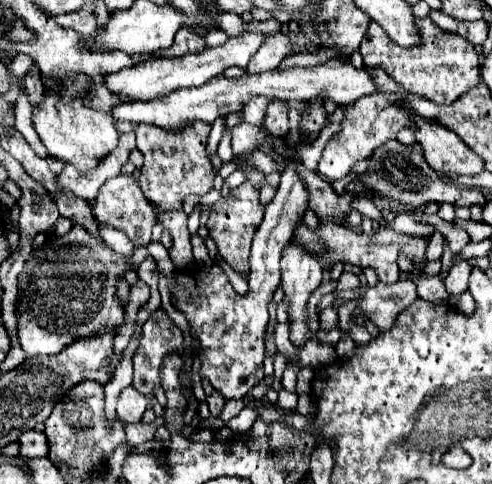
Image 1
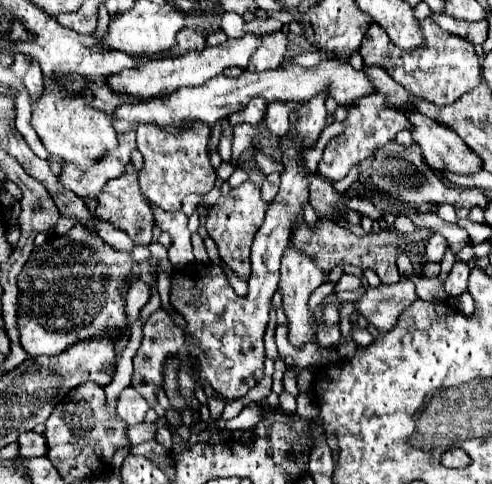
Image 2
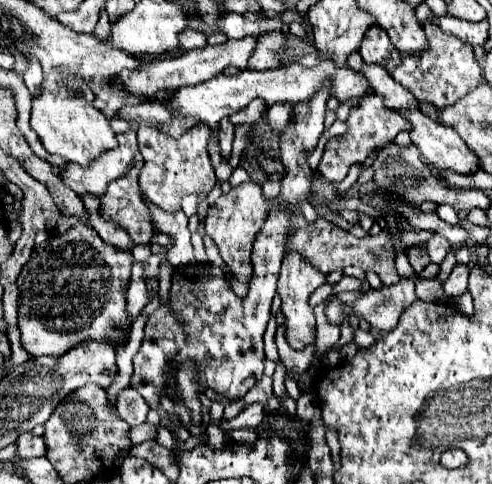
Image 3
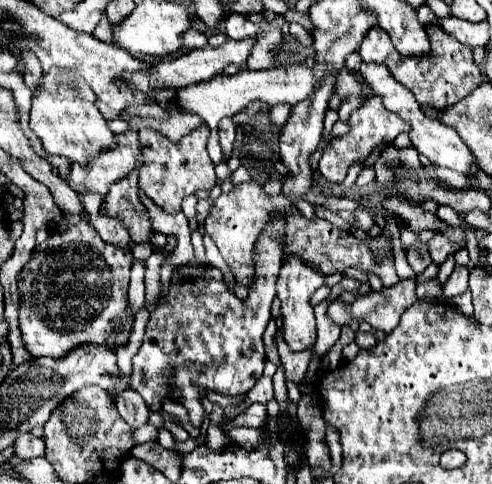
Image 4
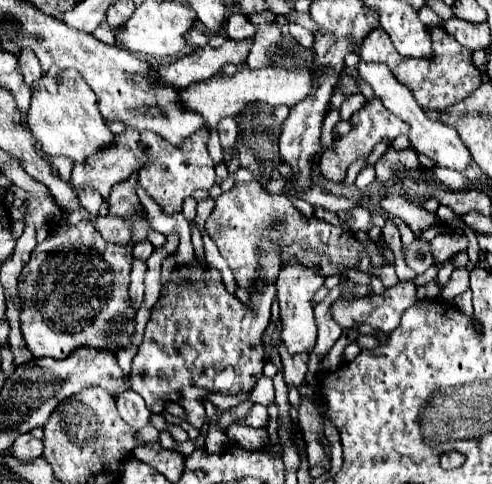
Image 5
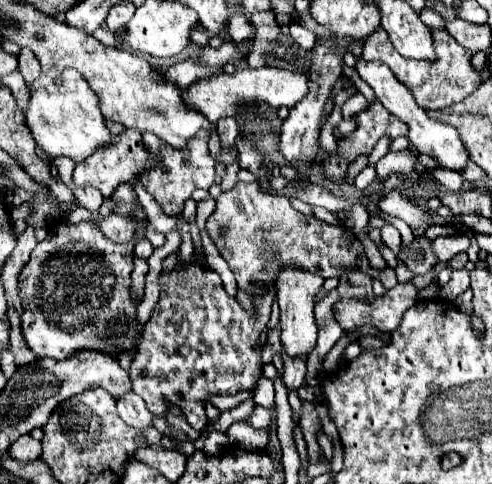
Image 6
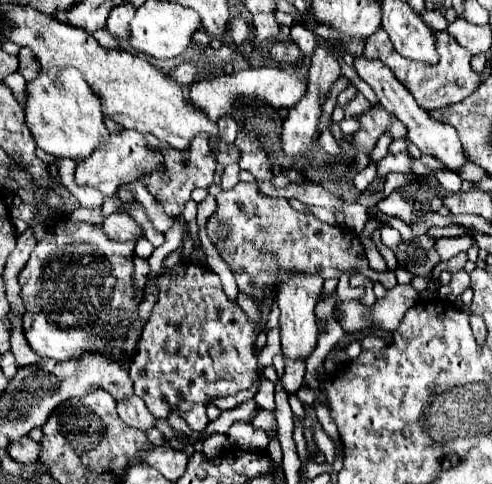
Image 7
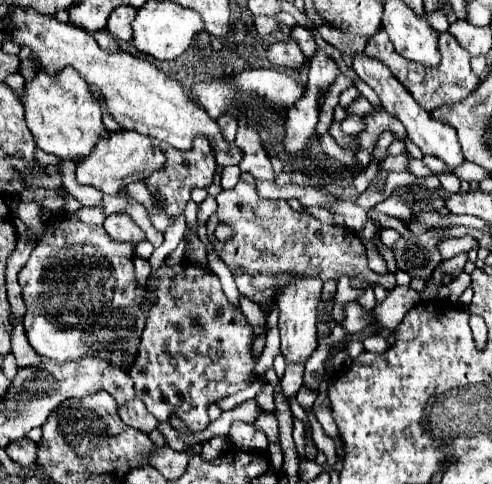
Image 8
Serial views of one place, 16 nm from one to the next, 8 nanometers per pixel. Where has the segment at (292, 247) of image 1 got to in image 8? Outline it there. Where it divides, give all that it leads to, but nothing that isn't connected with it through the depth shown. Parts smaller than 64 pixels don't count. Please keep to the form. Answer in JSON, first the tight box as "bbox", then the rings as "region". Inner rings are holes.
{"bbox":[278,276,322,362],"region":[[[288,276],[288,284],[282,286],[278,296],[280,308],[280,338],[282,338],[282,354],[290,362],[306,362],[308,356],[316,350],[318,334],[316,334],[316,306],[320,302],[322,280],[316,276]]]}

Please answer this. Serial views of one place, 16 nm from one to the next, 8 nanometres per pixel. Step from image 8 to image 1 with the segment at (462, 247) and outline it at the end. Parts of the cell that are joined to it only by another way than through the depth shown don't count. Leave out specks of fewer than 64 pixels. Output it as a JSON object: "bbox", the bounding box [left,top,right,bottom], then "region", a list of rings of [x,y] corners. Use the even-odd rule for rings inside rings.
{"bbox":[426,232,444,261],"region":[[[434,232],[429,239],[429,244],[426,251],[426,257],[429,261],[436,261],[442,258],[444,252],[444,237]]]}

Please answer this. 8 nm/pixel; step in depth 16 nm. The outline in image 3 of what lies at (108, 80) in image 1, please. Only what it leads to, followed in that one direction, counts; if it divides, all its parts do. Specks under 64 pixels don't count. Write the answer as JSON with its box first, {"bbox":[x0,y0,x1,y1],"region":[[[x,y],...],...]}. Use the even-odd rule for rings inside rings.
{"bbox":[112,36,258,96],"region":[[[244,36],[240,40],[228,38],[220,46],[206,46],[202,50],[192,50],[192,52],[186,52],[176,58],[150,60],[150,62],[146,62],[144,68],[140,68],[140,72],[122,72],[120,76],[116,76],[116,80],[112,80],[112,84],[124,84],[124,88],[128,88],[128,92],[132,92],[134,96],[156,96],[156,92],[174,92],[182,86],[202,84],[202,82],[218,76],[228,66],[236,66],[236,68],[244,70],[248,66],[248,58],[252,56],[256,46],[258,46],[258,36]]]}

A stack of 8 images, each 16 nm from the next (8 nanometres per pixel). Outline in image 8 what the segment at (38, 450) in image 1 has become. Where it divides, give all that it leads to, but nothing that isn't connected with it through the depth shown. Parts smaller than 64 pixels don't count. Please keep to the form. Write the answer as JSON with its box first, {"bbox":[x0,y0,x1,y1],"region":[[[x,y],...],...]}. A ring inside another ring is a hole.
{"bbox":[6,436,38,466],"region":[[[24,436],[24,438],[8,444],[6,454],[8,454],[14,462],[18,462],[20,466],[28,466],[28,464],[36,462],[36,458],[38,458],[38,442],[34,442],[34,440],[30,440],[28,436]]]}

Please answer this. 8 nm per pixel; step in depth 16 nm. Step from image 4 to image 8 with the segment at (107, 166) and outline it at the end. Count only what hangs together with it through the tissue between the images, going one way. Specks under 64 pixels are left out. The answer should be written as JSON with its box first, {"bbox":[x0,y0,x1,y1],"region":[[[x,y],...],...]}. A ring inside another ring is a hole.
{"bbox":[76,130,164,194],"region":[[[120,130],[116,134],[110,134],[110,138],[104,140],[104,144],[100,144],[100,148],[92,152],[92,156],[88,156],[88,160],[78,162],[76,182],[94,186],[102,194],[116,194],[122,186],[136,182],[136,180],[144,180],[144,176],[150,176],[162,166],[164,166],[162,150],[152,148],[144,134],[138,134],[134,130]]]}

